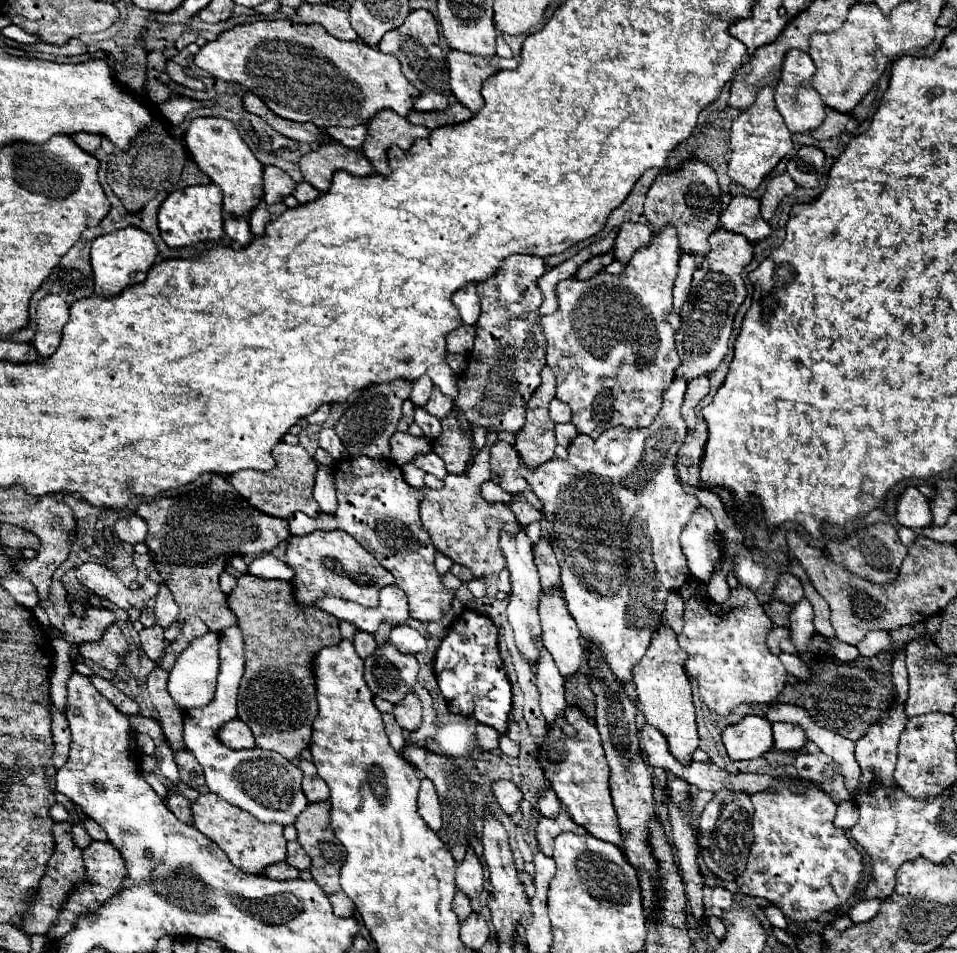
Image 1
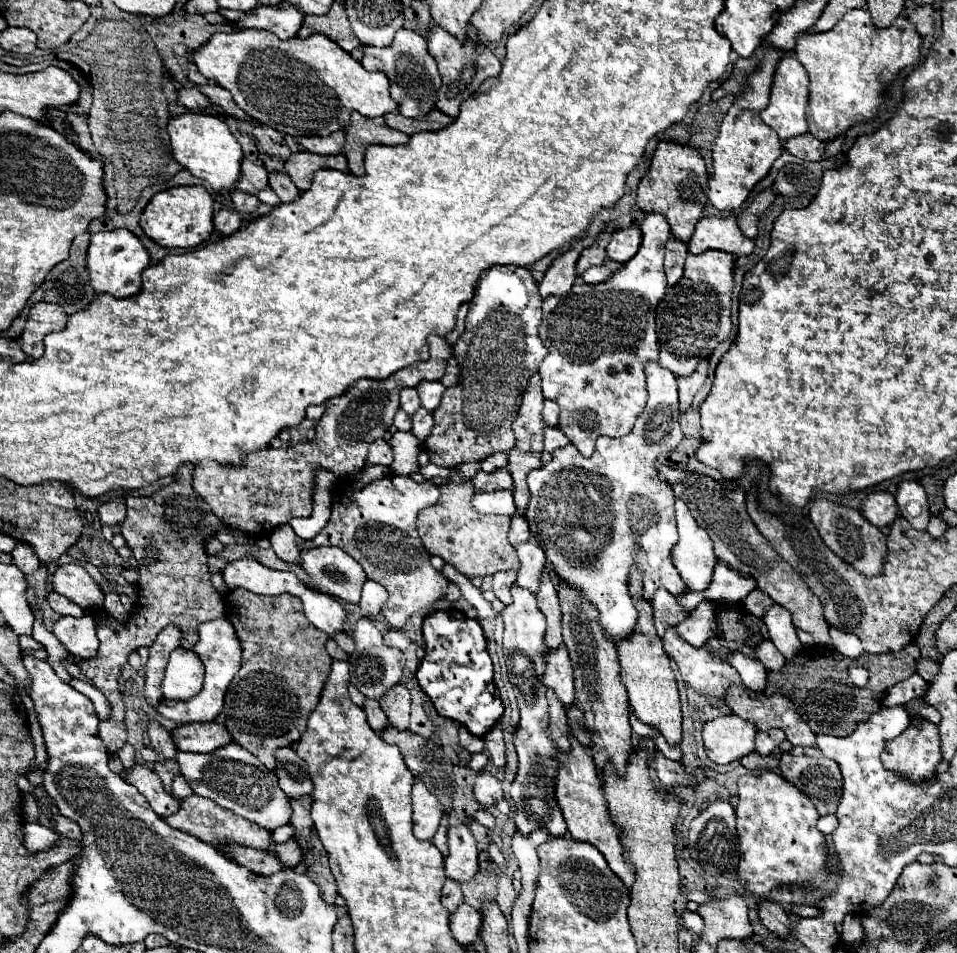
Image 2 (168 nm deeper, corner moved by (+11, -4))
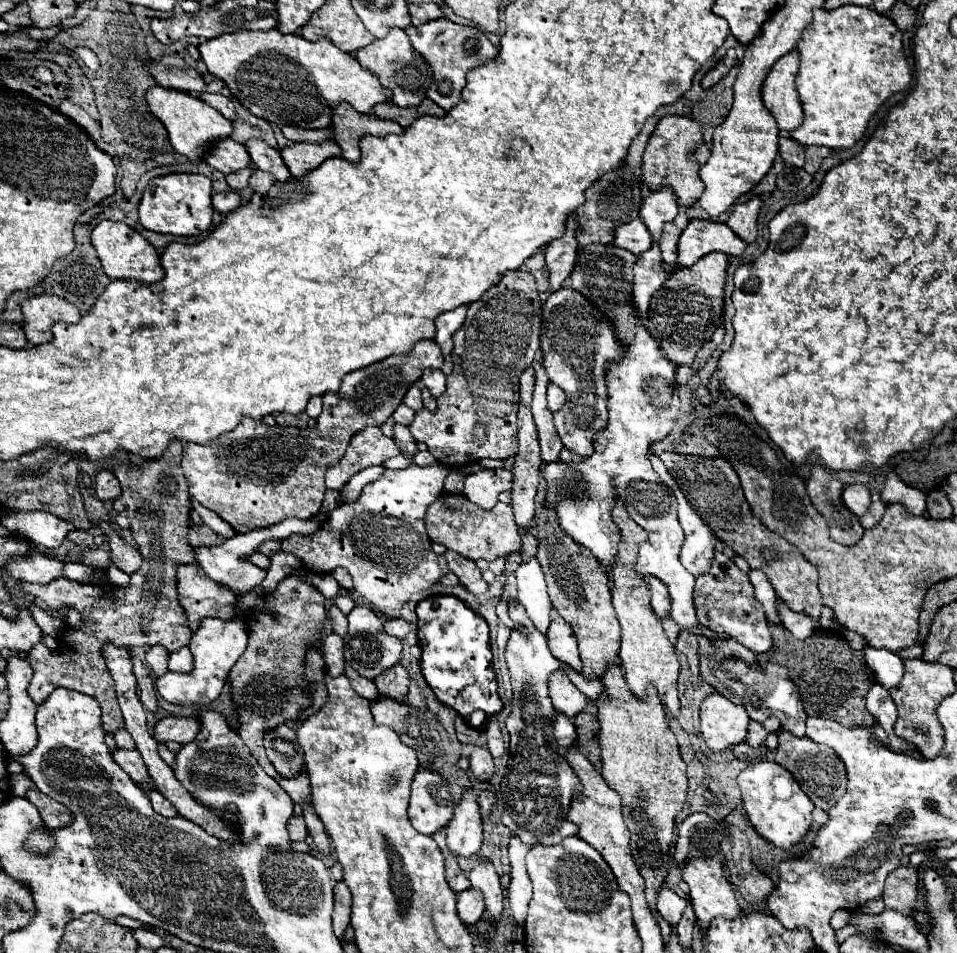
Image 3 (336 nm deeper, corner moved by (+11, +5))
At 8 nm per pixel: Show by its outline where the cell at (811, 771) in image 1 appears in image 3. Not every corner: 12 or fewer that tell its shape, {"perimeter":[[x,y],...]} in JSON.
{"perimeter":[[778,733],[774,761],[824,811],[844,795],[834,749]]}

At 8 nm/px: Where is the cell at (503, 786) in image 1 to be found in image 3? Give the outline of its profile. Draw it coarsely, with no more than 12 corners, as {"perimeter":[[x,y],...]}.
{"perimeter":[[476,747],[470,757],[470,773],[478,781],[490,781],[492,755]]}

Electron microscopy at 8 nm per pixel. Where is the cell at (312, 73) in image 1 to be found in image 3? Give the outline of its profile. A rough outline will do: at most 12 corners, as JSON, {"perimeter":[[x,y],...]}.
{"perimeter":[[234,31],[202,61],[256,117],[324,129],[392,97],[330,39]]}

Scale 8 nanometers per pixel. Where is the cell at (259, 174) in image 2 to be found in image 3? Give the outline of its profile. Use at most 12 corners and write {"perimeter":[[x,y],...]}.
{"perimeter":[[222,139],[206,163],[224,175],[250,167],[242,143]]}

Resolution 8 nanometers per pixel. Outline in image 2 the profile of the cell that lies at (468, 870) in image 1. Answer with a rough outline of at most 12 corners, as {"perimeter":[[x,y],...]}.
{"perimeter":[[466,824],[448,828],[446,876],[468,882],[478,870]]}

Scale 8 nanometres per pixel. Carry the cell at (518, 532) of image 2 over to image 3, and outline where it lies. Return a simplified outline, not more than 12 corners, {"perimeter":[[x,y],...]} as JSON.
{"perimeter":[[522,533],[522,561],[536,555],[536,537]]}

